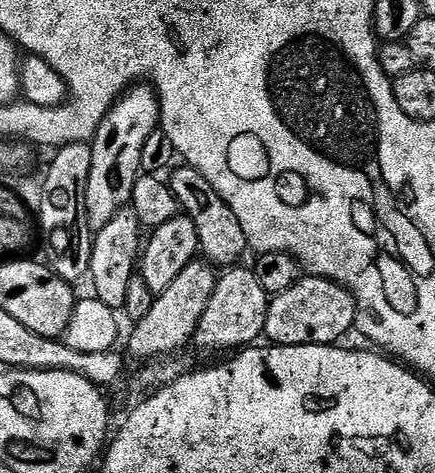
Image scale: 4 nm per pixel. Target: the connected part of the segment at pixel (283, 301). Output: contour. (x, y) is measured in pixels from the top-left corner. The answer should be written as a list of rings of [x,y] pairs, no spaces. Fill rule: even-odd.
[[[301,276],[286,291],[269,300],[264,337],[271,344],[286,347],[303,345],[336,345],[356,324],[354,298],[344,286],[325,277]]]

